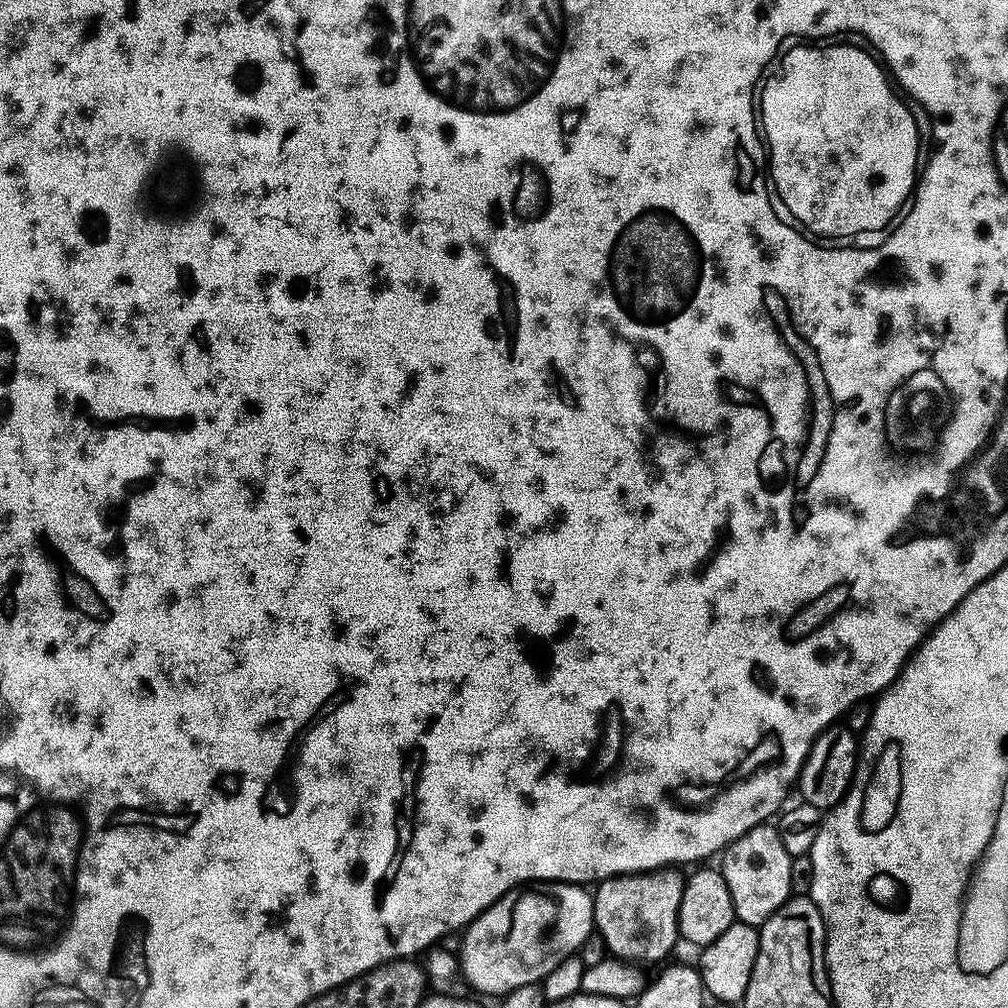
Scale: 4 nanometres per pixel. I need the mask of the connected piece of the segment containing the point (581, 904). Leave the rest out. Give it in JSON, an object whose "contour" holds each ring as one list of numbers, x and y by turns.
{"contour":[[536,882,525,888,513,888,486,911,478,913,463,929,464,941,458,947,460,971,467,987,477,988,488,996,503,998,507,992,518,990,518,986,540,984,548,977,550,970,558,966,558,962,577,955,594,932,592,896,584,891,579,884]]}

